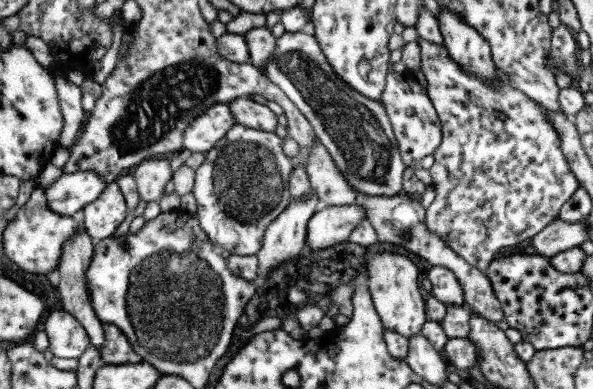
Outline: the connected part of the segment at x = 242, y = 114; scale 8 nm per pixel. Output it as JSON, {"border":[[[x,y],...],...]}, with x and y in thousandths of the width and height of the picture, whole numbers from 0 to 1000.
{"border":[[[415,247],[390,254],[381,270],[390,285],[395,319],[447,339],[464,334],[465,298],[449,270],[440,270]]]}

